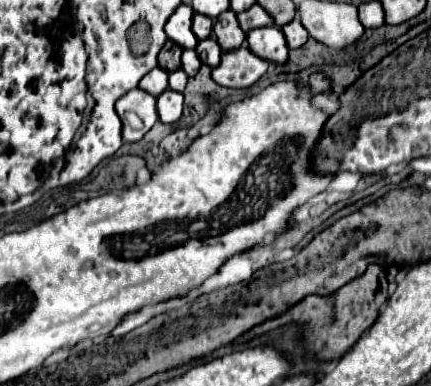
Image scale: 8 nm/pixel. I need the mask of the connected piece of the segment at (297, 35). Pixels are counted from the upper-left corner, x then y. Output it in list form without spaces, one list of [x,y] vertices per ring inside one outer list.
[[[298,18],[292,20],[292,22],[288,22],[288,24],[284,24],[284,26],[282,26],[282,32],[284,32],[284,36],[286,36],[286,42],[288,42],[288,48],[290,48],[290,50],[300,48],[300,46],[306,42],[306,38],[308,38],[308,32],[306,32],[306,28],[300,24]]]

